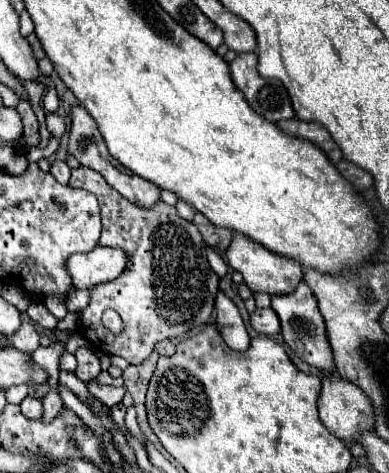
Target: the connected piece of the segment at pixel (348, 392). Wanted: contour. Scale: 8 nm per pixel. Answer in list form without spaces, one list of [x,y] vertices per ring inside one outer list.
[[[337,374],[321,376],[321,396],[317,404],[321,422],[341,442],[359,442],[361,432],[373,430],[373,408],[369,406],[369,398],[365,398],[365,394],[357,386],[341,380]]]

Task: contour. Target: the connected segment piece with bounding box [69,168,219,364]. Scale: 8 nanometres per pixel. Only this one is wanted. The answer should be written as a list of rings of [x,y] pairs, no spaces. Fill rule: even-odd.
[[[91,168],[73,170],[69,186],[85,188],[97,196],[103,222],[99,244],[115,246],[129,254],[125,272],[107,284],[91,288],[91,302],[81,312],[79,330],[97,350],[121,356],[131,364],[141,364],[157,342],[177,338],[209,320],[219,290],[219,278],[207,262],[205,242],[193,222],[183,220],[175,206],[163,202],[157,202],[157,206],[149,210],[131,204]],[[105,308],[113,308],[121,316],[123,330],[119,334],[103,326],[101,314]]]

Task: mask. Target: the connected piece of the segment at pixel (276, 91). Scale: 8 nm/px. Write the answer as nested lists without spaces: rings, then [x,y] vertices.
[[[255,52],[237,54],[229,64],[229,70],[233,84],[243,92],[249,106],[257,110],[265,120],[279,122],[295,116],[283,82],[277,78],[259,76]]]

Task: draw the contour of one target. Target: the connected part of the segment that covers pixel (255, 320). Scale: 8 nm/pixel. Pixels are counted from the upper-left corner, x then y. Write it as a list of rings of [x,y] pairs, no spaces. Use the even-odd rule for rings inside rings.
[[[265,308],[265,310],[255,310],[251,314],[251,326],[253,330],[257,330],[259,334],[265,334],[265,336],[273,336],[273,334],[279,334],[281,326],[279,326],[279,318],[275,314],[273,308]]]

